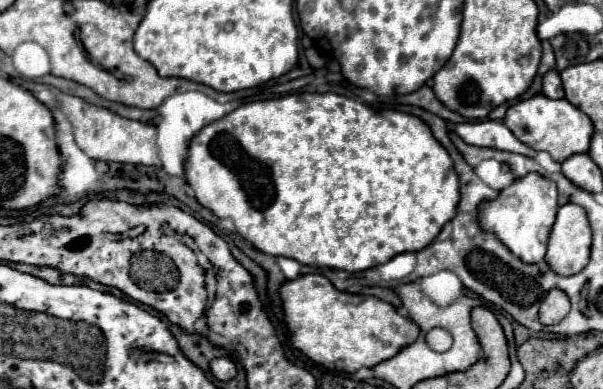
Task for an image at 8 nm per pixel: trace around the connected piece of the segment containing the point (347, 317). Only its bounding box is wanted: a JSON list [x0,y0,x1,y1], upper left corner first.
[280,275,420,373]

